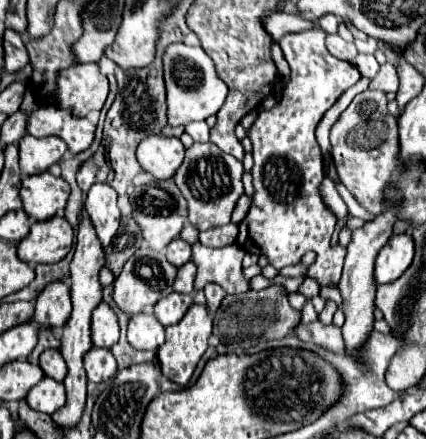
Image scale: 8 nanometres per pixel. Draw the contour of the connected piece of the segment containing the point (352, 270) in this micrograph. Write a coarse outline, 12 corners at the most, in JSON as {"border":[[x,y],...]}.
{"border":[[395,212],[353,230],[341,276],[343,338],[357,352],[373,328],[373,262]]}

